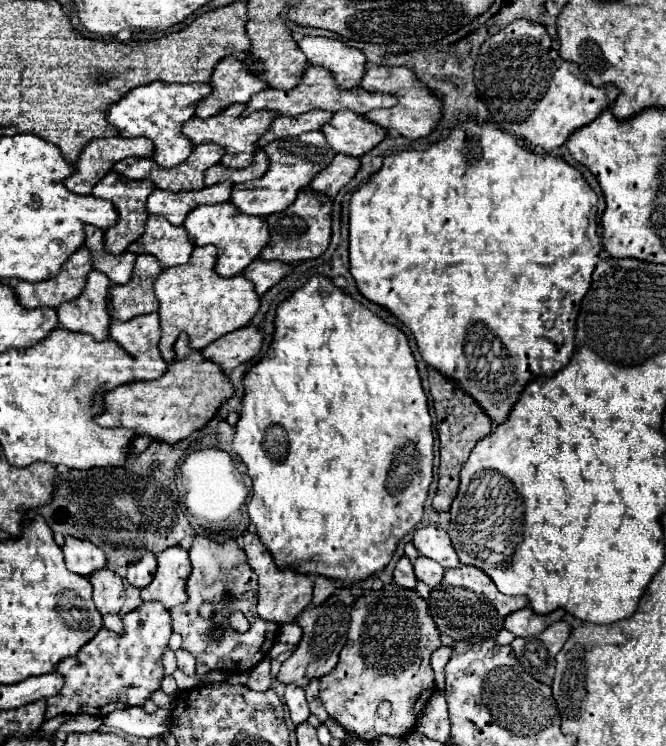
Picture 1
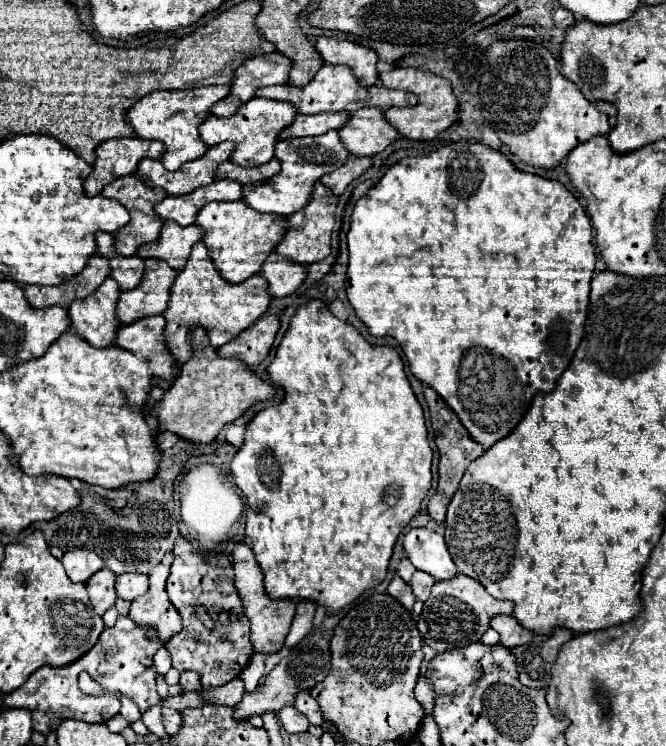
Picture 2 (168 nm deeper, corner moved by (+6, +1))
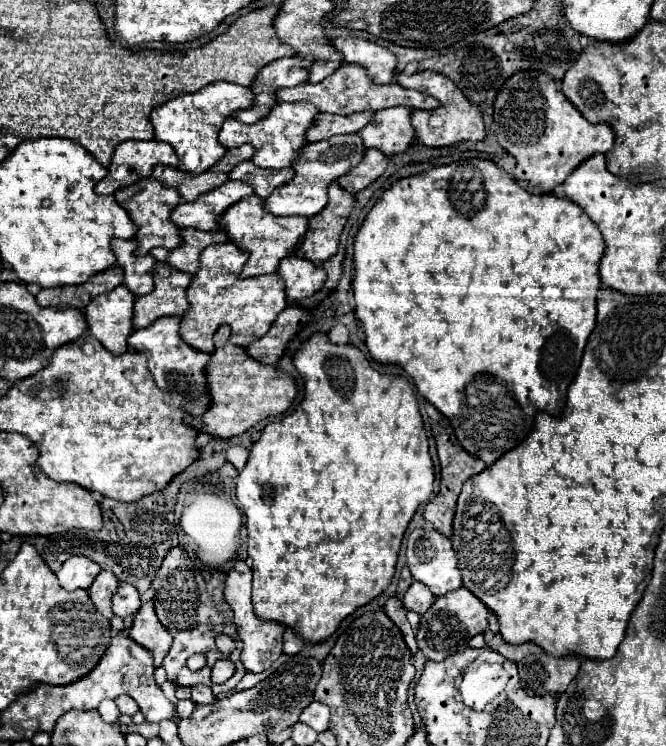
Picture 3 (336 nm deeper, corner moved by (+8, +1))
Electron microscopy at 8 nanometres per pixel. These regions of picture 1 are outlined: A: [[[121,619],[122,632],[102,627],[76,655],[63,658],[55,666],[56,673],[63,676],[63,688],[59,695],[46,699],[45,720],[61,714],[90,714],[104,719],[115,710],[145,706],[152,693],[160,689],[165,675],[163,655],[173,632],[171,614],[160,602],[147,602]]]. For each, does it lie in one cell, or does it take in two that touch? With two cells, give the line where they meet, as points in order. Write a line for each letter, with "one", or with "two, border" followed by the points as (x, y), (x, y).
A: one

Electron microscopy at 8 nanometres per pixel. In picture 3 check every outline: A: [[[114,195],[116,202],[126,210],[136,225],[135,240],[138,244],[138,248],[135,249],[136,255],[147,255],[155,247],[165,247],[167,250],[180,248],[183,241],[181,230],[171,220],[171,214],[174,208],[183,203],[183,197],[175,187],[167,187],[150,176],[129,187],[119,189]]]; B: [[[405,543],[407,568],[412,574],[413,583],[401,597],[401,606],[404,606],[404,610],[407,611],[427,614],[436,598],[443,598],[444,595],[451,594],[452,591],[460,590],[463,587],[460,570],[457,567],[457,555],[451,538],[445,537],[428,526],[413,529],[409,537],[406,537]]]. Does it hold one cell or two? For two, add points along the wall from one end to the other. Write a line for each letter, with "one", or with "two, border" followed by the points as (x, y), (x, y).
A: one
B: two, border (413, 581), (421, 582), (437, 597)

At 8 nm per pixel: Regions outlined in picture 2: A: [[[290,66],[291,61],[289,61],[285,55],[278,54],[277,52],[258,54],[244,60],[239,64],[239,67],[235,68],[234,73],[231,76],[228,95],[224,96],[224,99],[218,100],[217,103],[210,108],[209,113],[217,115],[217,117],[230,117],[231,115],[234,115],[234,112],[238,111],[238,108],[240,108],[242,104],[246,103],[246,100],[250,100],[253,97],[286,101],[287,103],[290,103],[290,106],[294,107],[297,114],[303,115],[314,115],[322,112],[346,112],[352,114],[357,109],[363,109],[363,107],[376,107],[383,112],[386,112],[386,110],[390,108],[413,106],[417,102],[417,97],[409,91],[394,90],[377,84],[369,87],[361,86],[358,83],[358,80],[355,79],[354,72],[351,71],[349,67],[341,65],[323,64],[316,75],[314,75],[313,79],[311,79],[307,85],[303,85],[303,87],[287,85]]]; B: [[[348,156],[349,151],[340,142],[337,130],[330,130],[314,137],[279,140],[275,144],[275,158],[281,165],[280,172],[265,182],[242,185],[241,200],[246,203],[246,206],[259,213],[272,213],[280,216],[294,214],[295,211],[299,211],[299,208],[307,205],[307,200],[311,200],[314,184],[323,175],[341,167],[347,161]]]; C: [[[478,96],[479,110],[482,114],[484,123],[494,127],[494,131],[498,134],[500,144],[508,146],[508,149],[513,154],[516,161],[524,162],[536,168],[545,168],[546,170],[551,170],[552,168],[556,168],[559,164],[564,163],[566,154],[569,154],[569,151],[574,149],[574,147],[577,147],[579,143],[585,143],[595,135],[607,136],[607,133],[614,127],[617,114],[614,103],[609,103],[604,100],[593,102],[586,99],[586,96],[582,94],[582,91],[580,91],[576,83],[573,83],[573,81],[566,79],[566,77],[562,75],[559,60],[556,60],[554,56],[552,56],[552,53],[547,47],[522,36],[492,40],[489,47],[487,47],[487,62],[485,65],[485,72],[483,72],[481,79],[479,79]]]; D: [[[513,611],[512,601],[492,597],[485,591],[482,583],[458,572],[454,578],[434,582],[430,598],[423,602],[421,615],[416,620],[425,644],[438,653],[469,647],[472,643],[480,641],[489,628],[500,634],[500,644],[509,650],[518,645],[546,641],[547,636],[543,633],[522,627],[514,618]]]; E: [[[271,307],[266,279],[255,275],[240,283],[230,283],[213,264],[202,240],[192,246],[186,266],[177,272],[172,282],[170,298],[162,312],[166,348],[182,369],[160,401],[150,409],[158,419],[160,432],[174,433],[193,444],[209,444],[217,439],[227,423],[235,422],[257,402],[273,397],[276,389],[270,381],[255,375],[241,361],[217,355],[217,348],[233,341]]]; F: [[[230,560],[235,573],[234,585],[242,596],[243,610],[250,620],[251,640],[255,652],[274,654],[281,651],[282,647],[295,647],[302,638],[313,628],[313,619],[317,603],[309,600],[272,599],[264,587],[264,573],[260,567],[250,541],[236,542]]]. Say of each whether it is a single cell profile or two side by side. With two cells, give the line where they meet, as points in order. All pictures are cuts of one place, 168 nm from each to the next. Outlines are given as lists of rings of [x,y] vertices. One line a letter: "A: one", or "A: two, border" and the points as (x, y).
A: two, border (286, 84), (262, 86), (254, 93), (255, 96)
B: one
C: one
D: two, border (512, 614), (500, 613), (496, 615), (489, 622), (490, 627)
E: two, border (216, 348), (206, 339), (204, 331), (195, 327), (188, 334), (190, 356), (180, 365)
F: two, border (297, 601), (293, 618), (283, 638), (283, 646)

